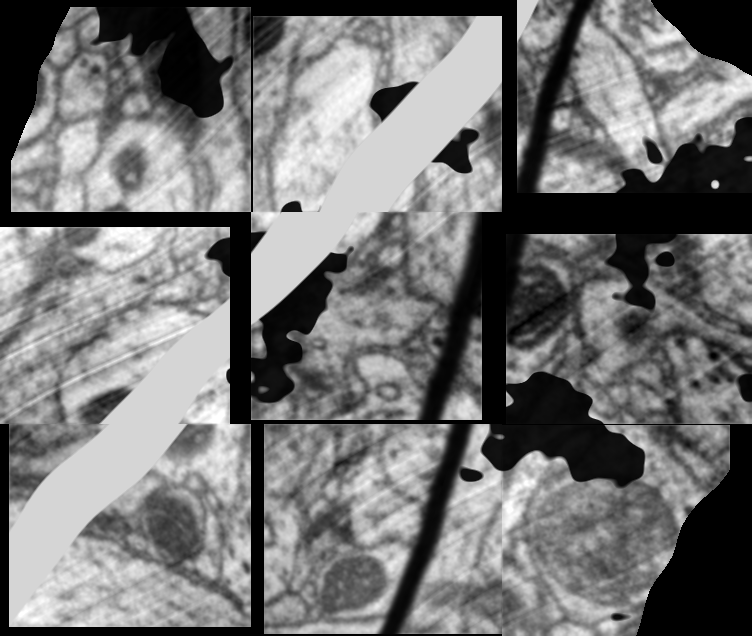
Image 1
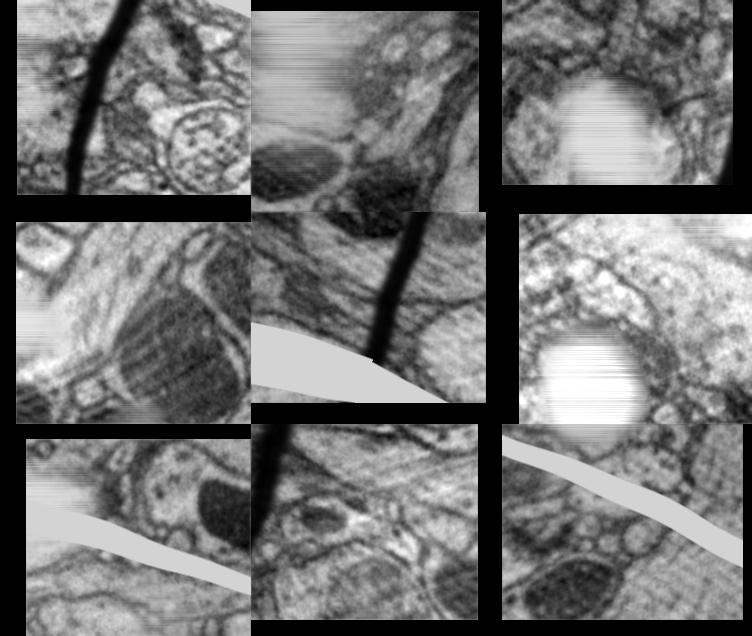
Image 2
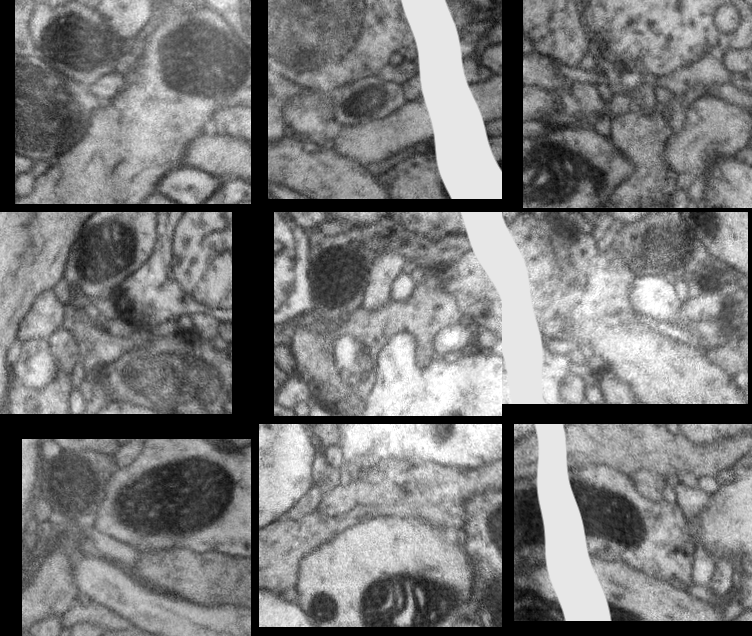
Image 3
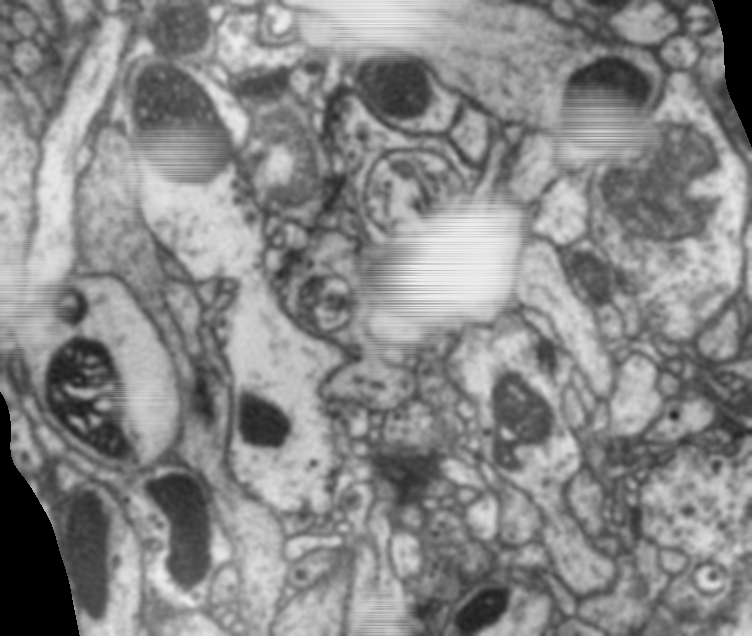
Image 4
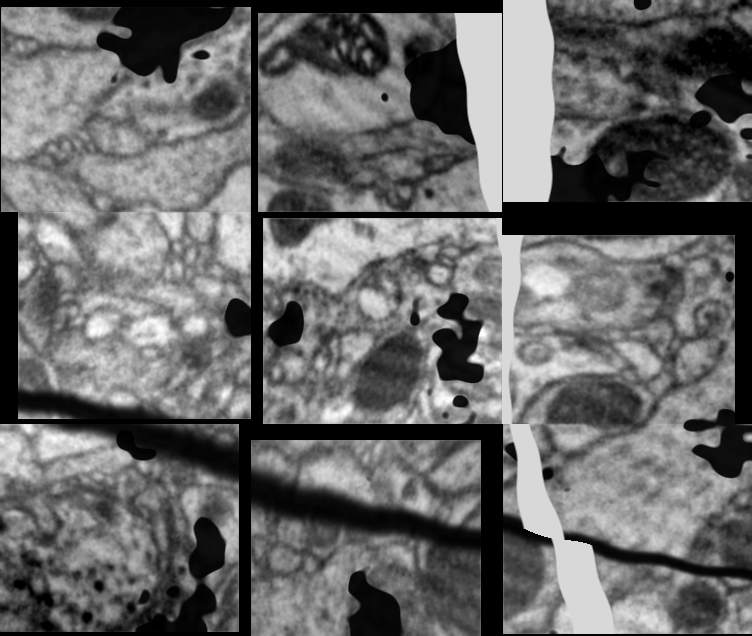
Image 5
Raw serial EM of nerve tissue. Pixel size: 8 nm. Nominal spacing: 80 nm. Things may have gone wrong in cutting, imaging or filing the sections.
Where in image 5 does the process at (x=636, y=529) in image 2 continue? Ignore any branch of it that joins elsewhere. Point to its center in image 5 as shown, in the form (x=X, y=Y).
(x=697, y=356)

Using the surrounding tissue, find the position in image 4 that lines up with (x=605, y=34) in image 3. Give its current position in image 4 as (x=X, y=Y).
(x=679, y=461)

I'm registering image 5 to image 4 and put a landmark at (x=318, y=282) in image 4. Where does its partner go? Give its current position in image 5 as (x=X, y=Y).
(x=398, y=287)

